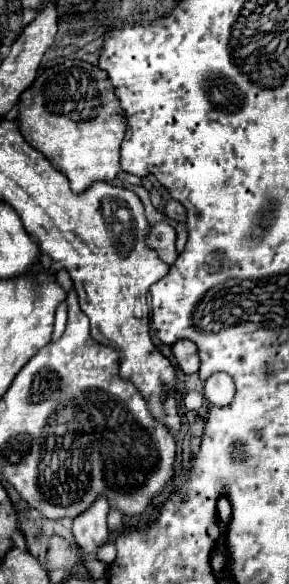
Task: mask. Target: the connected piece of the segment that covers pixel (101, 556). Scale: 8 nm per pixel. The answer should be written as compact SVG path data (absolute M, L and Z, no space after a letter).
M113 541L105 543L105 545L97 551L95 557L97 557L99 561L103 561L103 563L113 563L113 561L115 561L115 545L113 545Z

